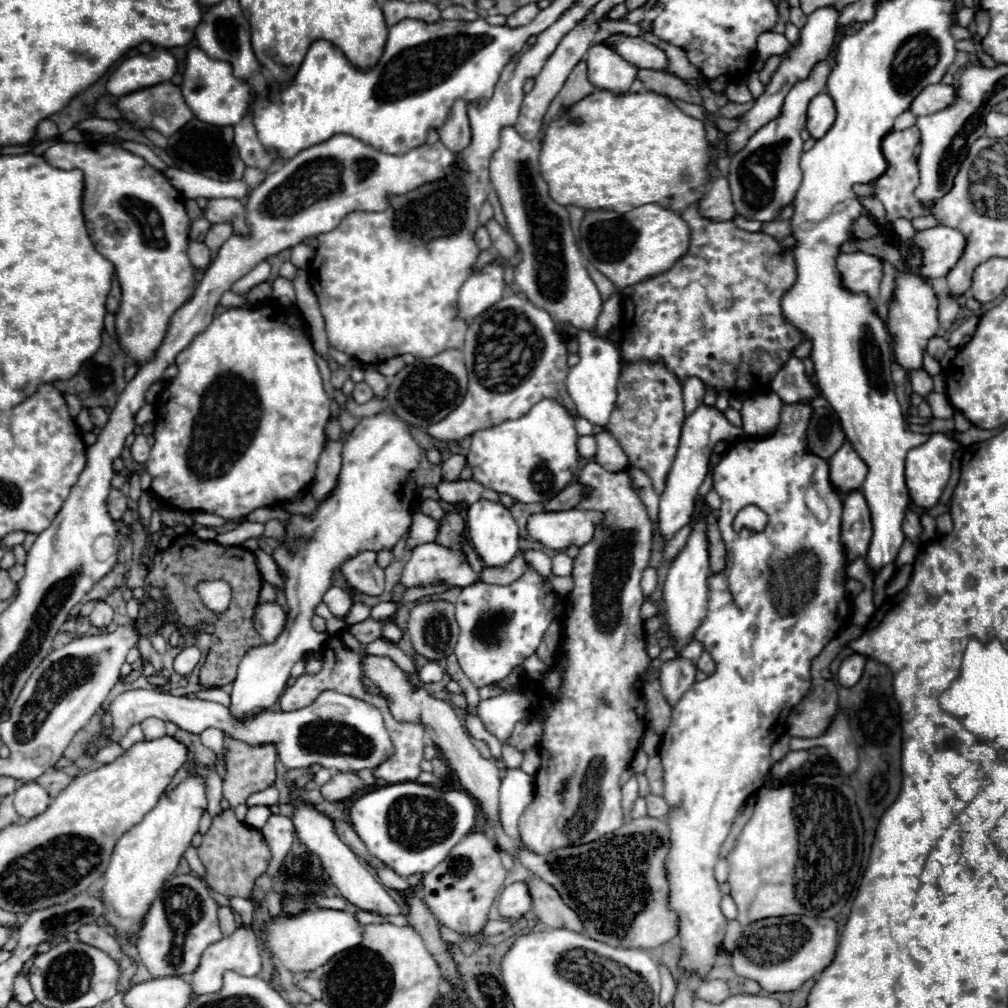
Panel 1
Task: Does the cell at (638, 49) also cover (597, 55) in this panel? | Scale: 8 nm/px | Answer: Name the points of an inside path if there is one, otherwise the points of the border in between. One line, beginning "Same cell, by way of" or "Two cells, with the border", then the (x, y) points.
Two cells, with the border (601, 42), (605, 44), (605, 47), (610, 47), (614, 52), (617, 52), (621, 59), (633, 64), (633, 67), (640, 70)

